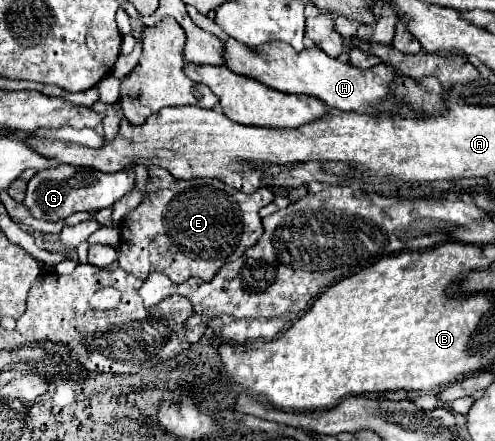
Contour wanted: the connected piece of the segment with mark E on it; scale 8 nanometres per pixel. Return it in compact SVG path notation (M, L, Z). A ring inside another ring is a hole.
M163 167L149 169L149 197L129 213L129 217L121 223L121 245L119 245L119 267L137 279L145 279L153 271L165 273L171 281L181 283L189 277L213 277L229 259L241 257L249 247L253 247L263 235L263 225L259 217L259 209L273 201L273 191L267 187L257 189L247 195L225 185L221 179L191 179L181 181L173 179L169 171Z

